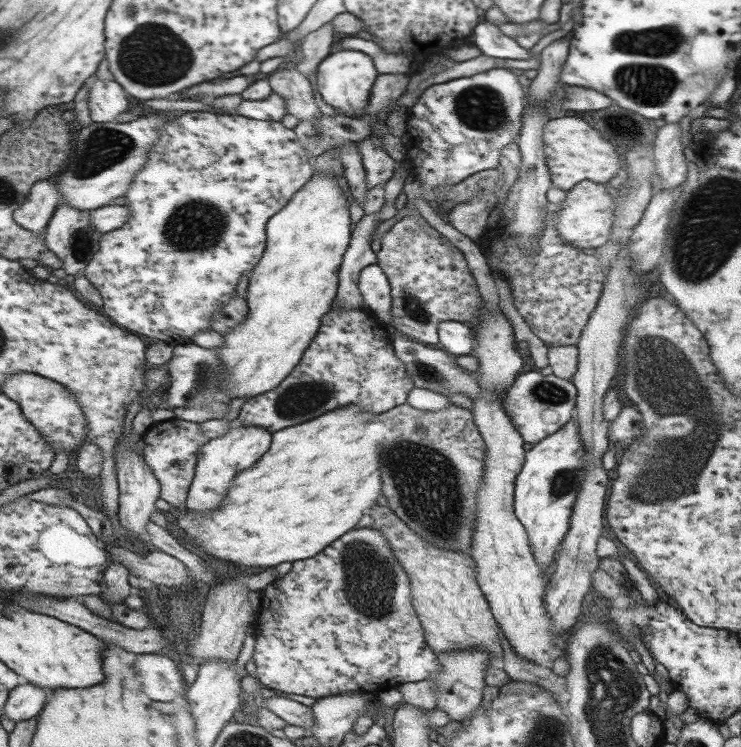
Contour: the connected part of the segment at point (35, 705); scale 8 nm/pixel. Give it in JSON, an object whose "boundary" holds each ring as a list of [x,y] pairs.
{"boundary":[[[24,681],[12,692],[5,715],[18,723],[38,718],[47,707],[46,698],[48,692],[42,686]]]}

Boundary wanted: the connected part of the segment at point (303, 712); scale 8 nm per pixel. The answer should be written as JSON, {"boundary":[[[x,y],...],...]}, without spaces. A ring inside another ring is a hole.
{"boundary":[[[281,695],[258,700],[260,700],[259,703],[263,708],[284,719],[287,724],[302,726],[306,730],[312,728],[312,725],[314,725],[311,708],[300,704],[300,702],[281,697]]]}

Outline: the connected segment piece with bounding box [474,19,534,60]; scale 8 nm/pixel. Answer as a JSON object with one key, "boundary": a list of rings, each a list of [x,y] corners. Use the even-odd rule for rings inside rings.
{"boundary":[[[486,19],[476,26],[474,44],[482,54],[492,58],[512,58],[512,60],[534,58],[530,49],[518,46],[514,38],[505,35],[498,26]]]}

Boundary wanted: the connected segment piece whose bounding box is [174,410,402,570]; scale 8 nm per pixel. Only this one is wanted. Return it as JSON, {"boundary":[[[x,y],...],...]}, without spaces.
{"boundary":[[[336,410],[336,414],[322,414],[310,422],[276,431],[268,458],[260,458],[252,470],[242,470],[236,476],[236,482],[230,482],[220,508],[208,513],[186,510],[182,516],[176,517],[174,527],[191,542],[194,540],[194,544],[207,554],[234,562],[243,569],[260,567],[263,570],[282,562],[293,563],[315,557],[330,542],[352,530],[364,510],[374,506],[382,486],[378,446],[390,432],[398,432],[398,428],[402,428],[402,424],[394,424],[394,420],[382,422],[376,414]]]}

